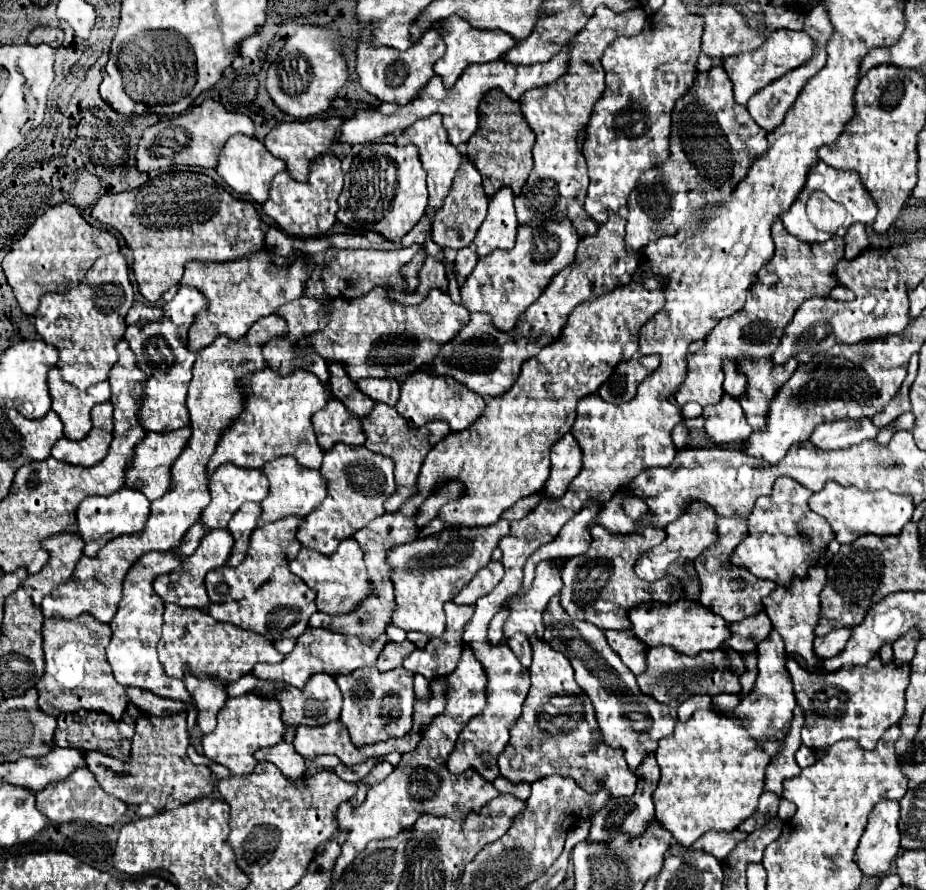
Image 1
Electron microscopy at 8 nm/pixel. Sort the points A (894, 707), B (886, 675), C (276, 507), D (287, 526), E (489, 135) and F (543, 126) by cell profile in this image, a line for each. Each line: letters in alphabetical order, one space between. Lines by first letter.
A B
C
D
E
F

